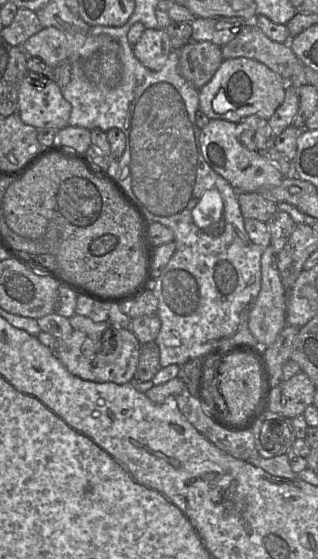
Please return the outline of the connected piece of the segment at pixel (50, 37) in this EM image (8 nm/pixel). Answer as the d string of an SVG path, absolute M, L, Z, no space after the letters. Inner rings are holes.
M54 27L42 28L22 43L20 48L28 57L37 57L52 68L70 59L70 45L65 35Z

